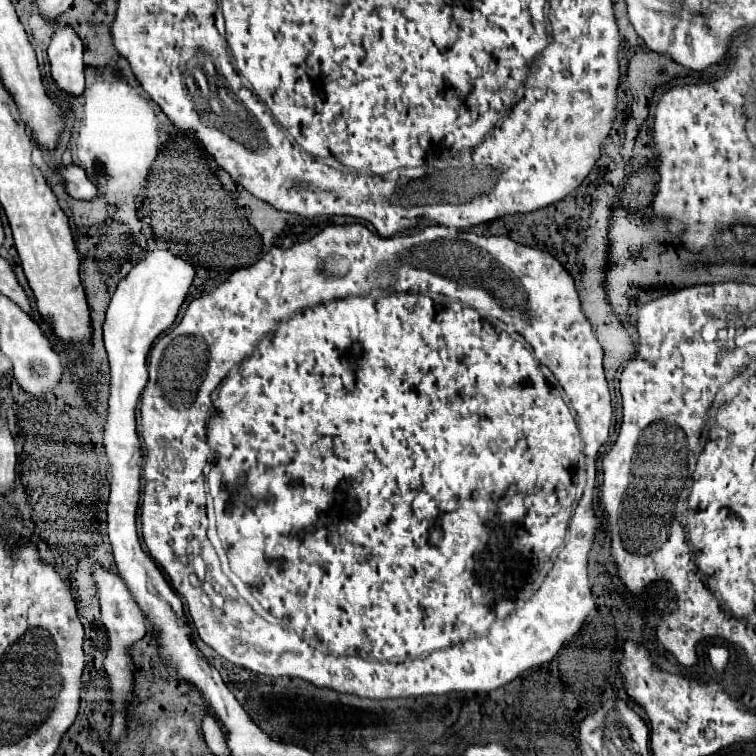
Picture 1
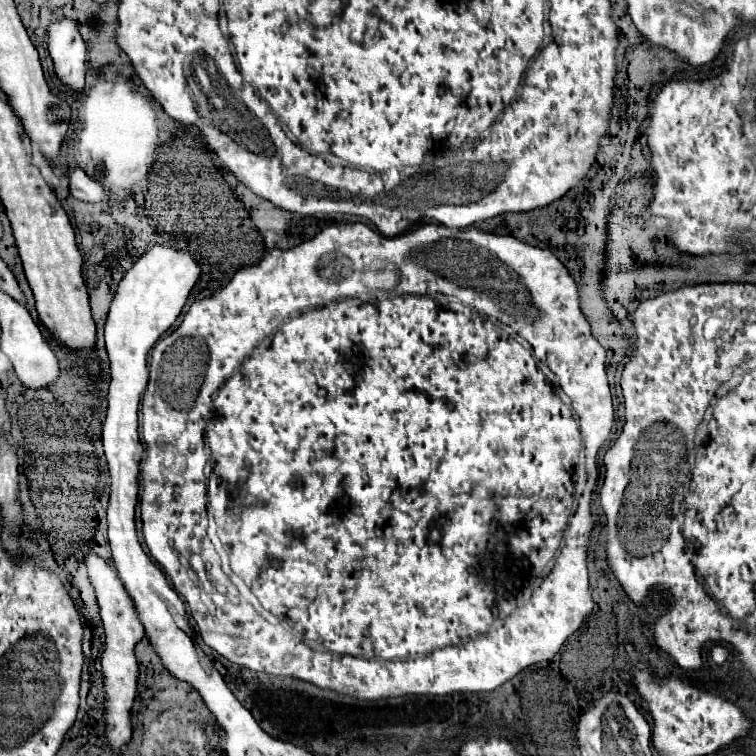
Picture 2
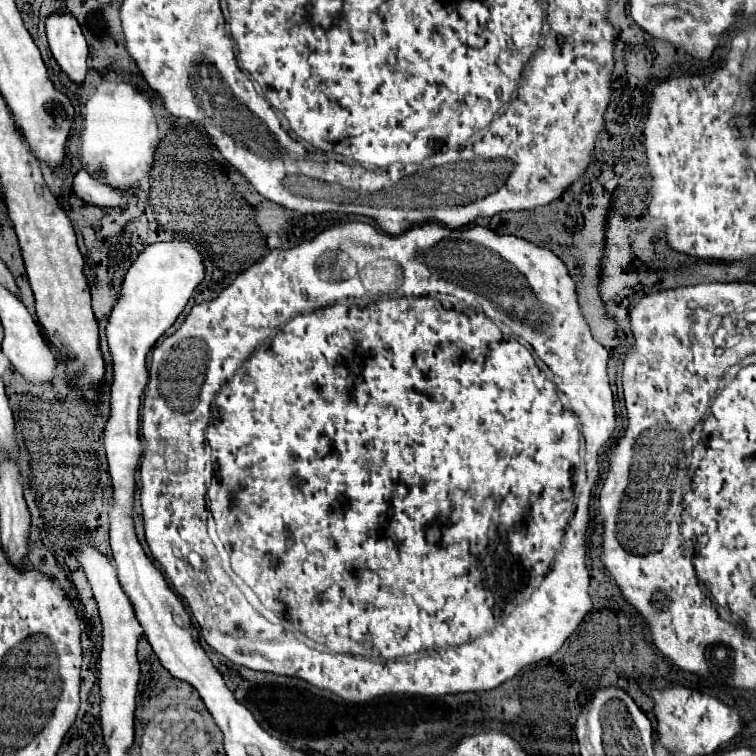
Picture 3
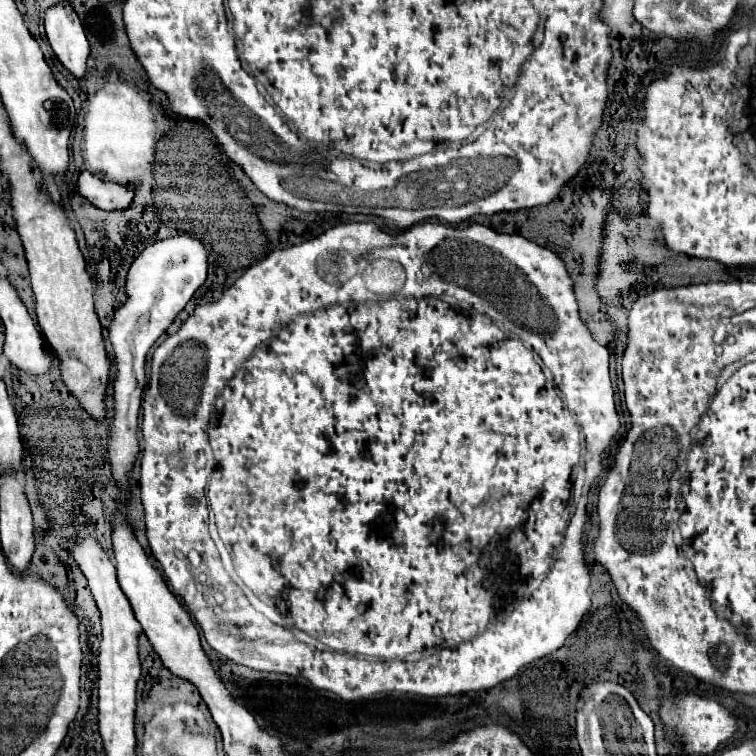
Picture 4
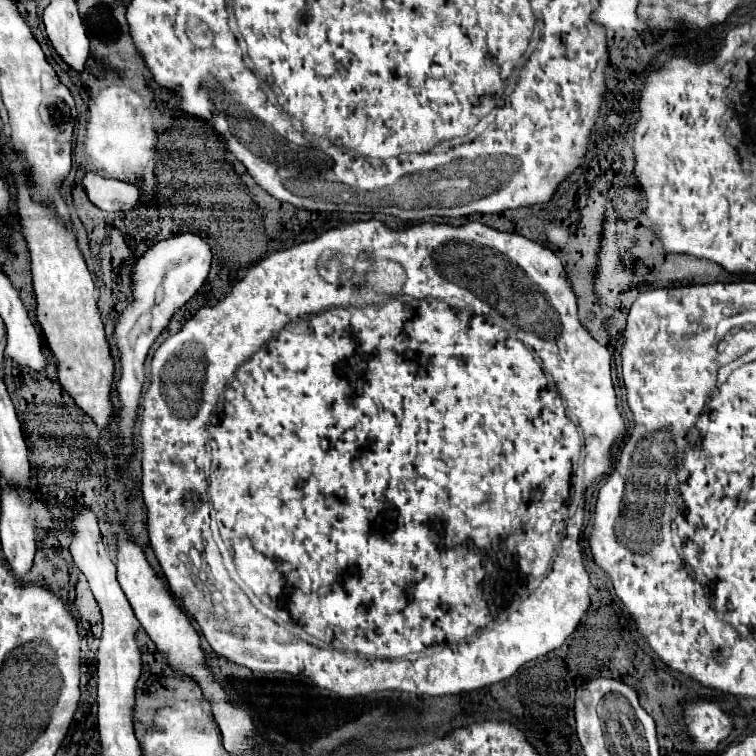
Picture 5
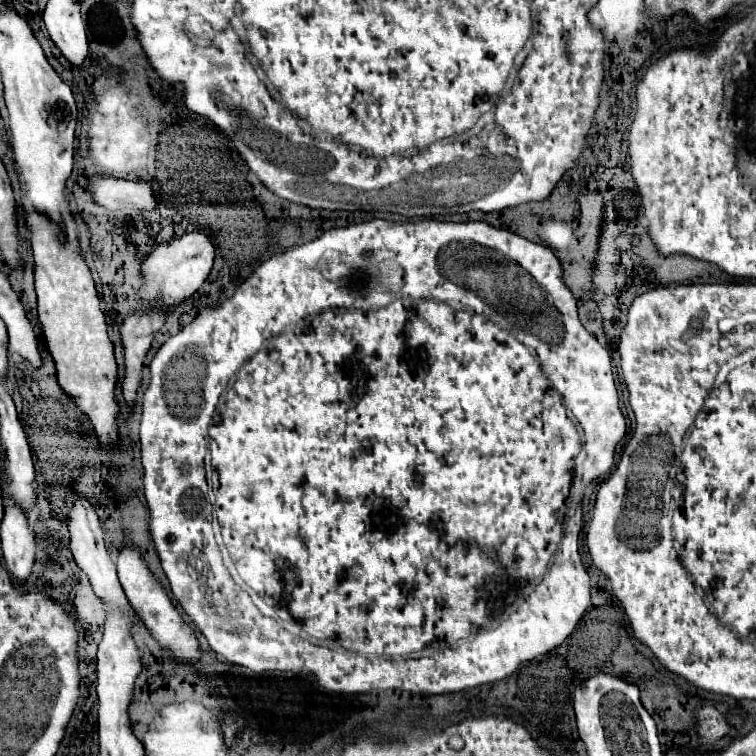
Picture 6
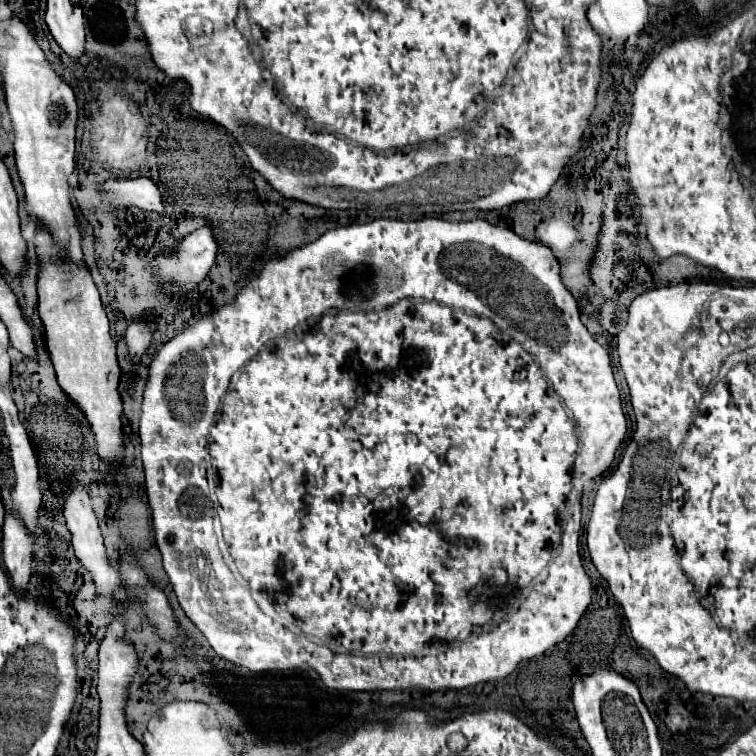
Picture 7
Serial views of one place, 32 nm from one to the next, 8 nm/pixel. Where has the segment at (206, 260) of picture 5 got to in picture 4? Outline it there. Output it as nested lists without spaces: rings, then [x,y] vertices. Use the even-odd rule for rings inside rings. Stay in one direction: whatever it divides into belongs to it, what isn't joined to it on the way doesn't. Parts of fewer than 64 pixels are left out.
[[[180,234],[168,240],[150,244],[130,266],[126,292],[128,300],[116,310],[110,326],[110,342],[116,354],[116,382],[114,382],[114,422],[108,434],[108,450],[114,478],[120,486],[120,498],[128,500],[130,478],[128,472],[138,456],[138,410],[142,402],[142,390],[146,384],[146,356],[150,346],[172,324],[176,314],[186,306],[194,292],[204,284],[208,274],[208,248],[190,234]]]

